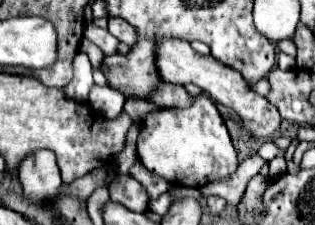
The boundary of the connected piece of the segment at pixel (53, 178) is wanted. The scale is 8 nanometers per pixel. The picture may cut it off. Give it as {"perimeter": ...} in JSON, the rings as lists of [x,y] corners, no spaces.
{"perimeter":[[[37,150],[19,166],[19,182],[31,202],[49,202],[61,194],[61,174],[51,150]]]}

